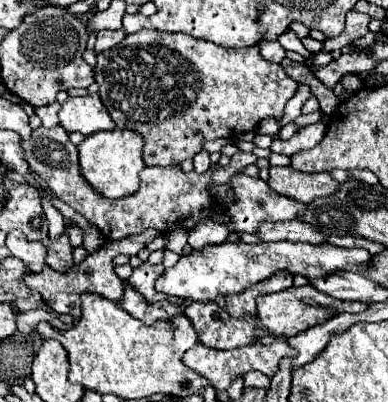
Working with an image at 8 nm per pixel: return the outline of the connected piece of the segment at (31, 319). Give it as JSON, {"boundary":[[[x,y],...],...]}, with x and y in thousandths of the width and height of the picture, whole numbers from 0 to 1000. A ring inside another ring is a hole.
{"boundary":[[[90,769],[44,784],[44,821],[52,828],[80,828],[88,821],[88,813],[111,796],[126,801],[137,813],[155,821],[170,821],[186,813],[186,808],[173,808],[152,796],[152,789],[144,781],[131,784],[131,776],[113,769]]]}

